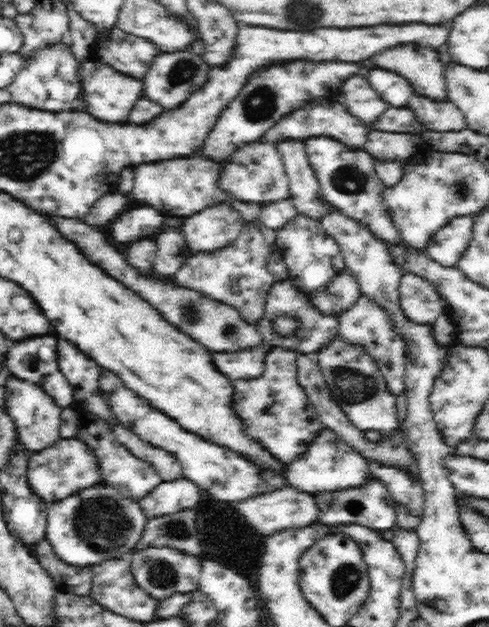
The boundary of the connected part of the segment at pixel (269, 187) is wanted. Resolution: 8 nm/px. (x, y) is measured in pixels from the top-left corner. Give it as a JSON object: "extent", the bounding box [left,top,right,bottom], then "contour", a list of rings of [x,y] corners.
{"extent":[223,143,290,203],"contour":[[[251,143],[233,151],[225,167],[223,189],[231,189],[236,199],[255,203],[272,203],[290,199],[289,177],[277,144]]]}

